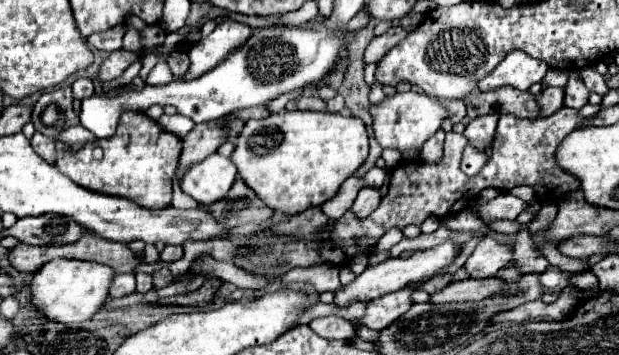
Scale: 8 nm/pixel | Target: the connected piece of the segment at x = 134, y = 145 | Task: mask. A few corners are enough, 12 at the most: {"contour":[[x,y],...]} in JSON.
{"contour":[[142,111],[56,167],[80,187],[170,205],[182,139]]}

